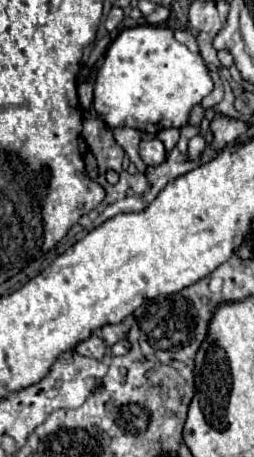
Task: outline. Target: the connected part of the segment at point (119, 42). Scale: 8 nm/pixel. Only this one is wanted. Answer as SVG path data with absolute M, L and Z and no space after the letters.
M165 26L125 28L105 52L105 60L93 80L93 108L109 128L135 128L157 134L165 128L189 124L193 106L213 90L207 66L199 54L189 52Z

